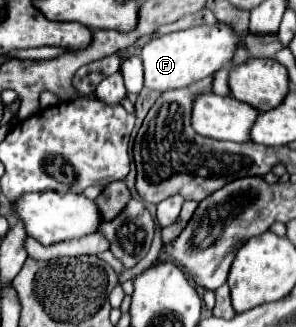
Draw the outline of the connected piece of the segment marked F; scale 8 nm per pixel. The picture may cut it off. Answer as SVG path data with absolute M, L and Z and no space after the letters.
M225 24L193 26L181 32L171 32L161 38L155 38L147 42L141 50L143 68L145 68L145 88L157 92L187 88L193 82L199 82L205 76L227 66L233 58L235 46L237 46L237 36Z

